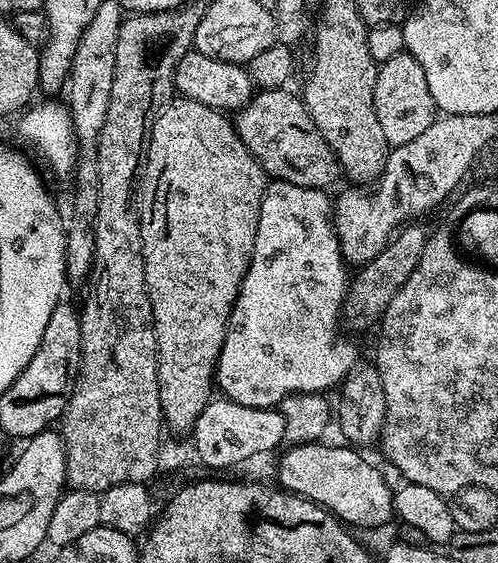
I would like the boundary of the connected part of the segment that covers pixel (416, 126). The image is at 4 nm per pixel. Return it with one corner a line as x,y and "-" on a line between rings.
403,52
378,66
374,106
390,148
408,144
408,140
416,140
416,136
424,133
428,124
434,122
436,107
432,100
432,92
428,92
428,79
424,76
424,68
416,64
412,55

